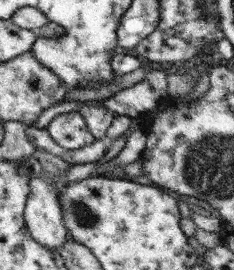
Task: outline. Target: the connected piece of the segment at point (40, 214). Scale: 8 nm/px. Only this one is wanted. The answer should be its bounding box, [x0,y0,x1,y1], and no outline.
[24,180,68,252]

